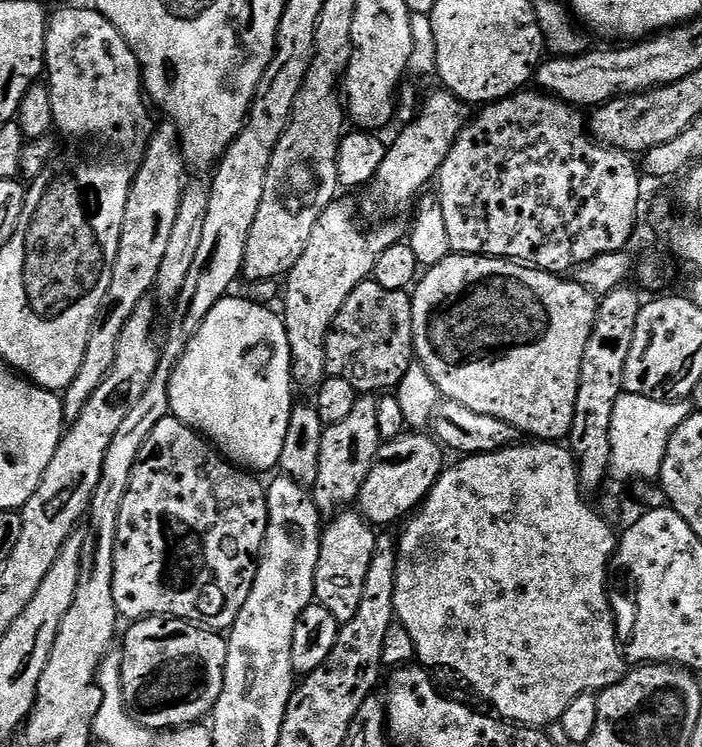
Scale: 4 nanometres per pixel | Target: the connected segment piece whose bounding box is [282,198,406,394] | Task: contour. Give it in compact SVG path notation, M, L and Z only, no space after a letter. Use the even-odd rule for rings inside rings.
M337 198L318 218L318 226L314 226L314 234L310 234L310 242L306 242L306 250L294 270L290 270L286 277L288 285L284 288L284 312L282 319L286 326L286 334L290 342L290 354L292 355L292 382L297 389L300 388L308 394L315 393L320 383L328 376L326 370L326 338L328 329L331 328L338 310L342 310L342 302L350 298L350 290L361 282L369 279L374 270L374 262L378 262L378 254L390 250L390 246L401 243L405 239L406 232L396 224L384 224L381 228L372 228L369 232L363 232L356 221L356 208L348 200Z

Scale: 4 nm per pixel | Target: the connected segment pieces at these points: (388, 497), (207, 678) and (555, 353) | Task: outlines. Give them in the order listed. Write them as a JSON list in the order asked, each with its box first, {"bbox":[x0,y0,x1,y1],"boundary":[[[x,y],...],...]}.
[{"bbox":[358,430,446,526],"boundary":[[[408,430],[398,438],[381,443],[377,462],[362,486],[358,501],[358,511],[369,524],[379,526],[391,520],[403,521],[419,509],[429,490],[436,485],[437,478],[446,467],[446,452],[437,439],[423,435],[426,435],[423,431]]]},{"bbox":[118,616,227,730],"boundary":[[[147,616],[127,625],[124,649],[118,653],[120,685],[128,712],[142,726],[153,730],[187,728],[189,724],[203,721],[212,711],[222,694],[226,670],[227,639],[219,631],[166,616]]]},{"bbox":[412,254,597,442],"boundary":[[[449,254],[442,262],[427,269],[417,279],[412,297],[414,314],[414,353],[415,359],[430,374],[434,386],[438,386],[445,401],[461,403],[478,414],[486,414],[501,419],[517,428],[521,434],[530,435],[540,442],[560,442],[567,437],[574,422],[574,402],[578,402],[578,382],[582,370],[582,354],[586,354],[586,342],[590,342],[590,332],[594,330],[597,296],[577,284],[575,279],[565,278],[555,272],[543,272],[515,260],[501,260],[494,256],[462,256]]]}]

